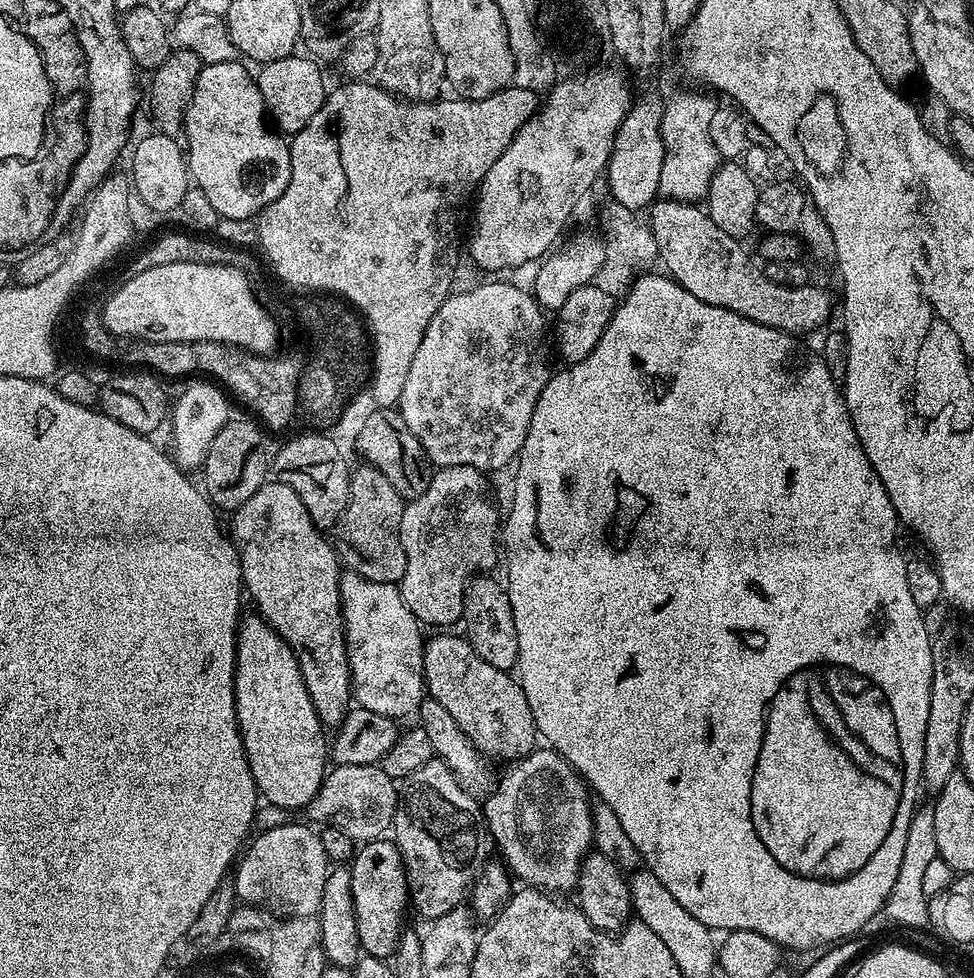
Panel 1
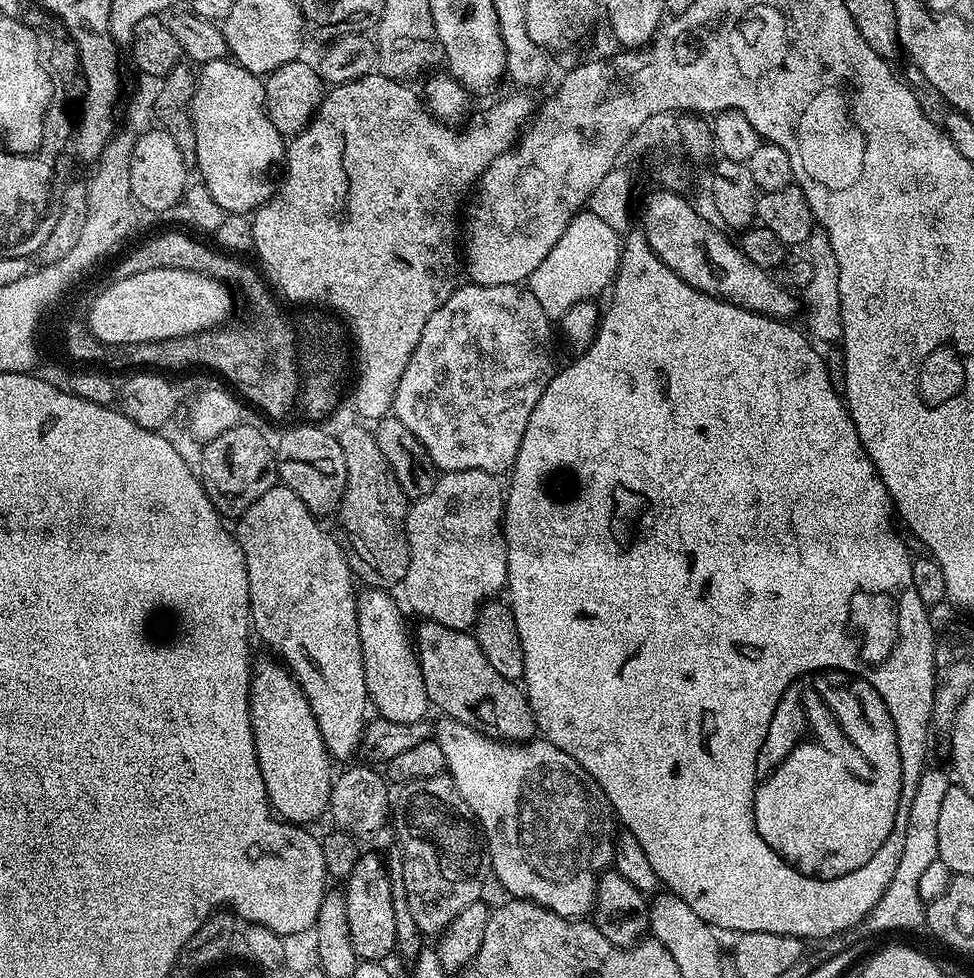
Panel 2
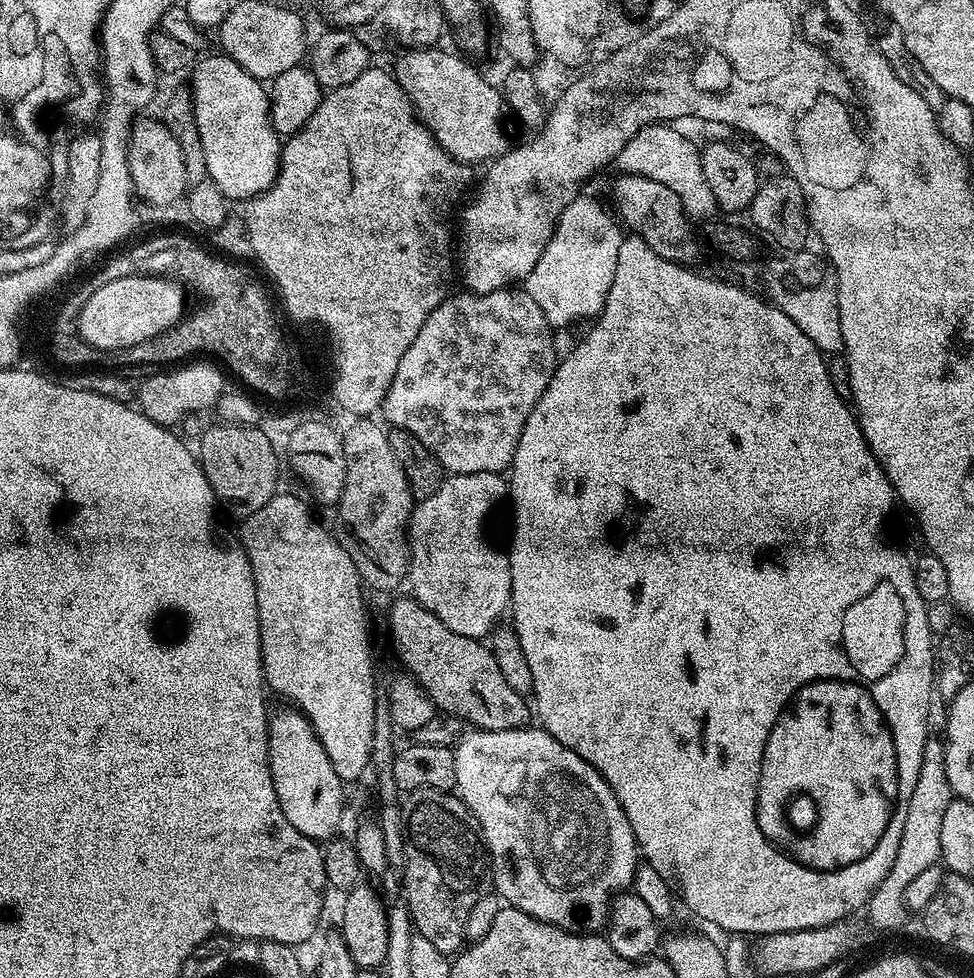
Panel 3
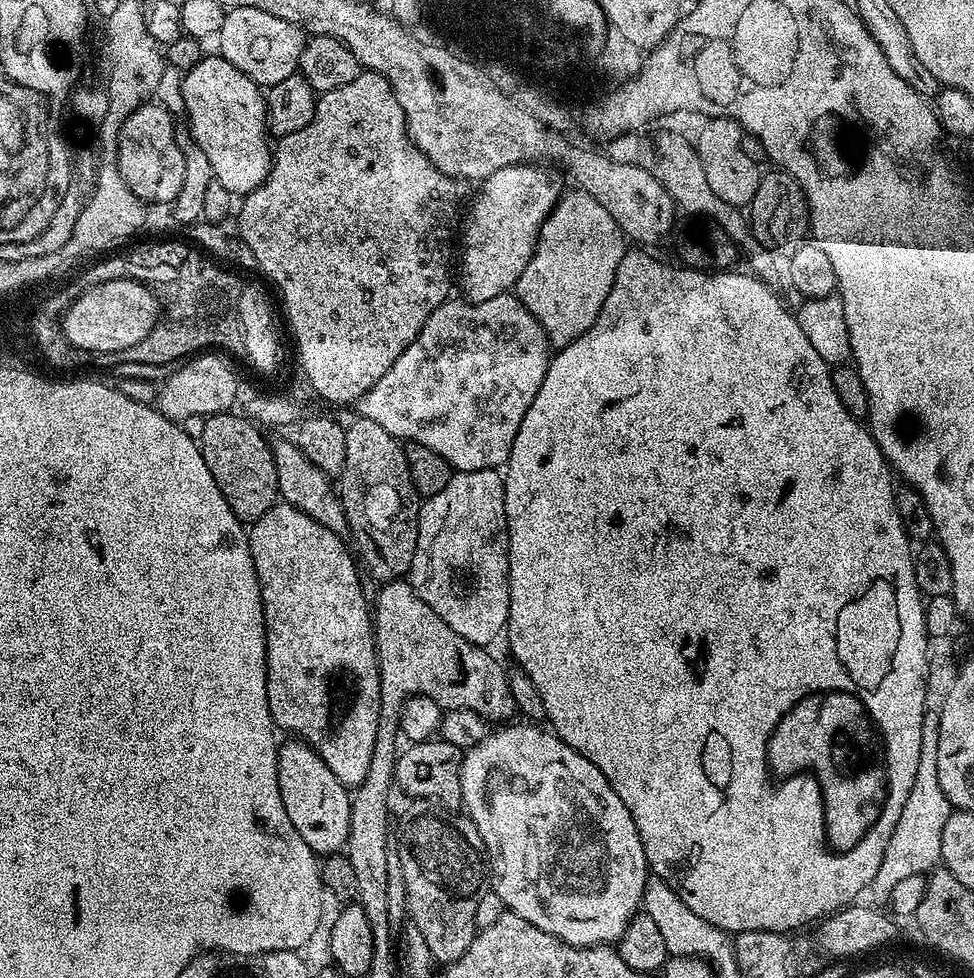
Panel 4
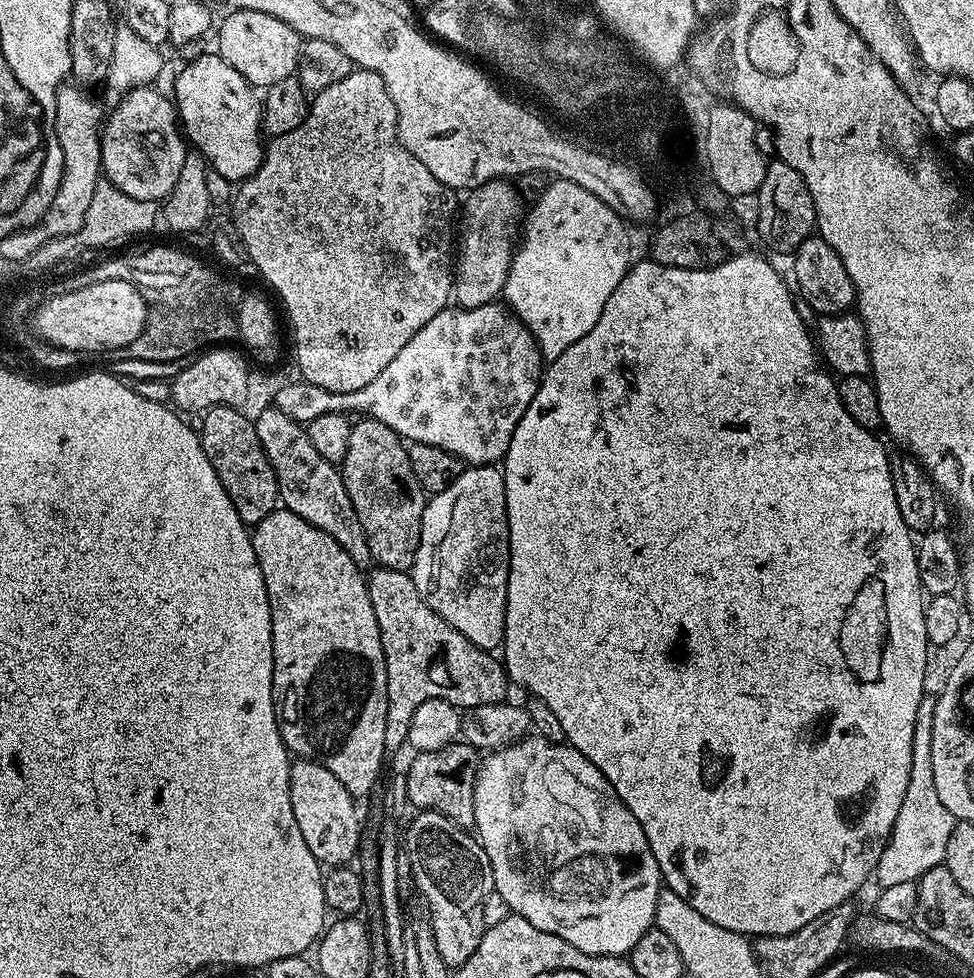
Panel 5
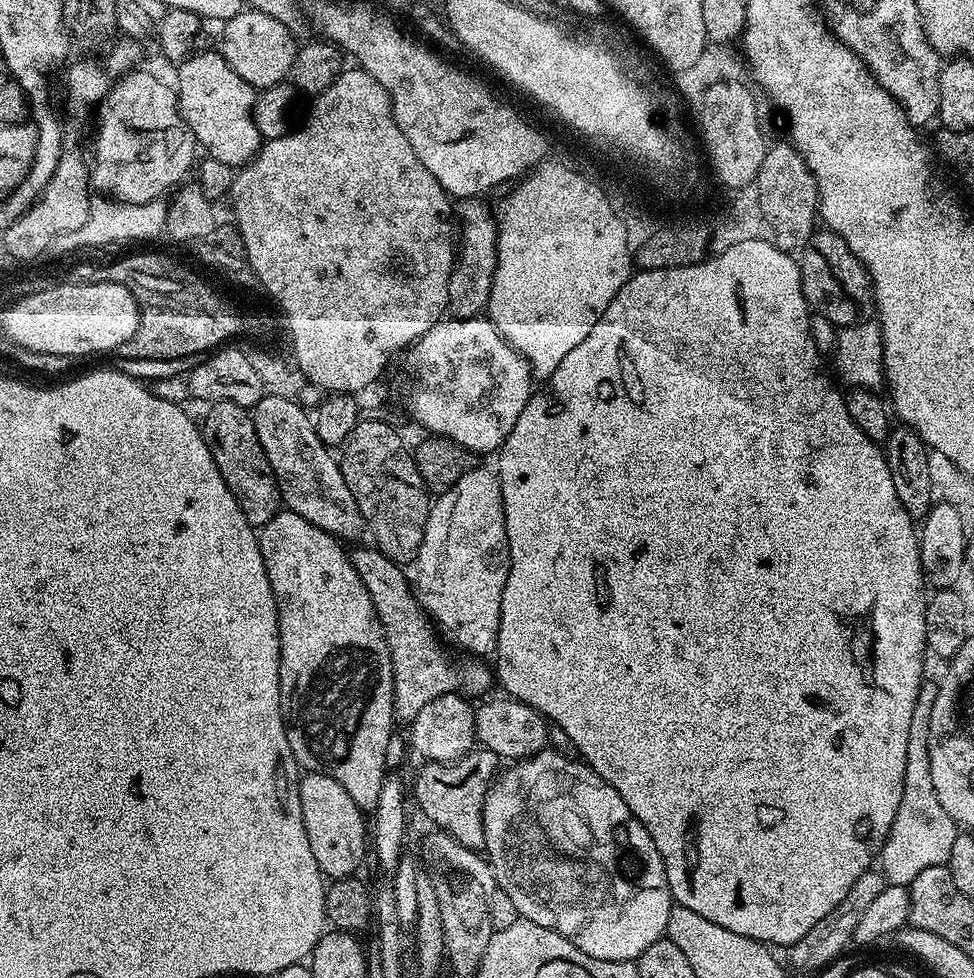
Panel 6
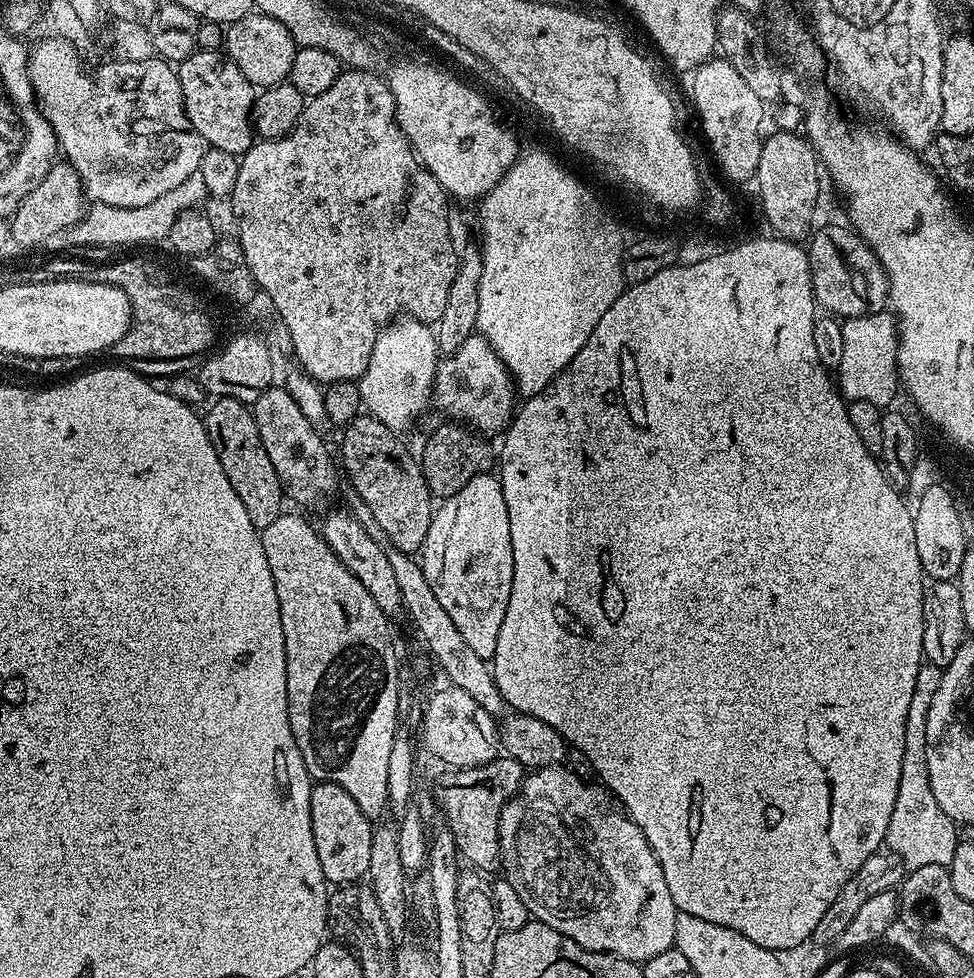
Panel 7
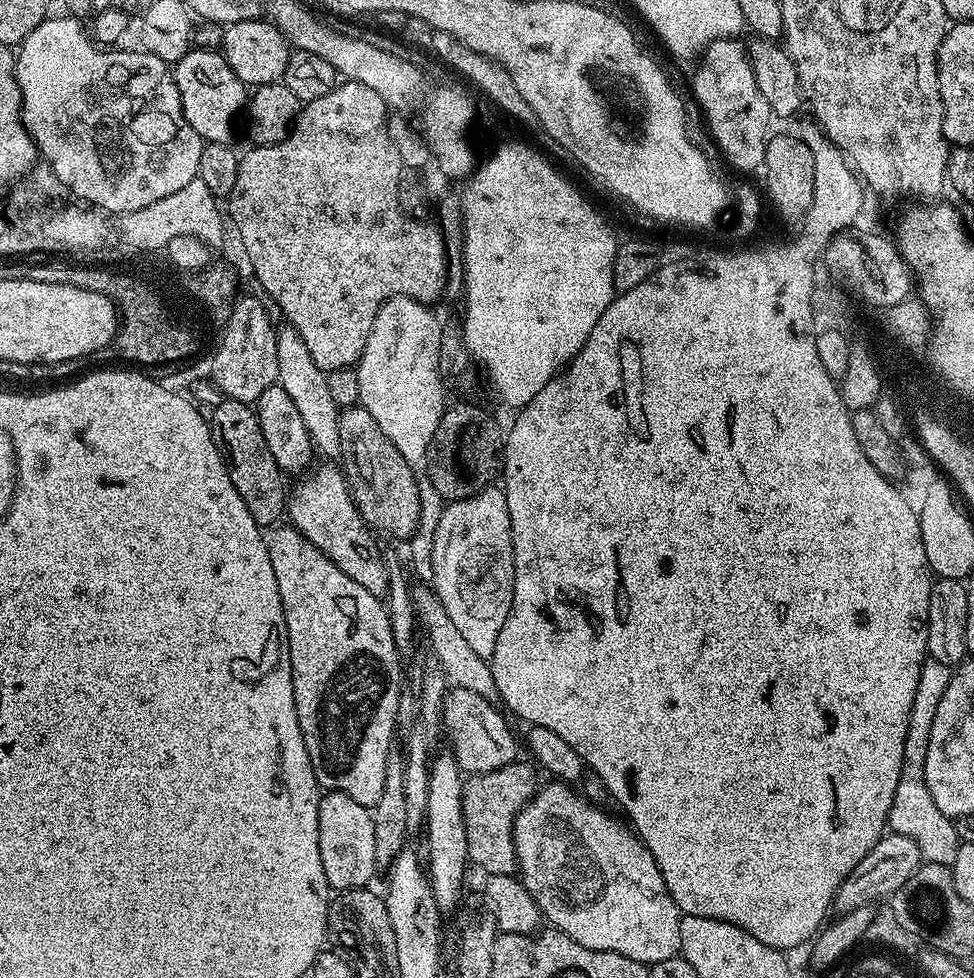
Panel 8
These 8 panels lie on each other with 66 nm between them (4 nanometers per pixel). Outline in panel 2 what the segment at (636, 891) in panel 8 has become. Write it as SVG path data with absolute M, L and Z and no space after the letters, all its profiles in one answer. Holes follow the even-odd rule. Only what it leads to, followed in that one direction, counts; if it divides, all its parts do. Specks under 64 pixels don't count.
M441 715L434 724L434 739L442 750L442 758L447 775L452 777L452 785L458 790L458 794L470 806L470 810L476 816L476 822L480 825L480 831L484 837L486 851L490 857L490 872L502 887L508 891L509 897L518 900L529 900L546 910L550 910L559 916L569 918L584 918L593 911L596 903L596 883L600 881L601 873L611 869L616 854L615 835L618 831L617 821L614 819L612 805L609 804L606 794L596 785L594 778L582 770L582 766L570 754L558 750L550 741L543 738L533 738L527 742L509 742L507 740L491 740L489 736L483 736L478 730L466 726L460 720Z

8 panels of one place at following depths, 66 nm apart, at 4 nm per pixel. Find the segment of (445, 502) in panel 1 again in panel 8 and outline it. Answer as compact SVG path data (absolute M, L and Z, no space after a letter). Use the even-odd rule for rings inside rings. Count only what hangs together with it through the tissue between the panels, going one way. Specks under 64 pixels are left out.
M489 486L475 492L470 498L453 500L445 507L433 538L433 578L430 581L437 599L445 607L459 633L476 654L491 658L494 646L498 646L498 634L506 626L506 618L512 609L514 594L514 554L512 553L512 527L510 510L506 506L503 487Z

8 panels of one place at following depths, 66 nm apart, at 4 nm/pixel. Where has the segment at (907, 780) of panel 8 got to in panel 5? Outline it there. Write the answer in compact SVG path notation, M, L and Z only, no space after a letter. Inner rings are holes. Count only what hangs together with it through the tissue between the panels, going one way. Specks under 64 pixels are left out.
M926 694L918 706L918 718L914 722L914 760L910 762L910 774L906 782L906 794L902 797L902 806L898 806L898 814L892 823L892 833L888 836L888 844L882 850L882 858L878 862L874 873L874 880L880 888L899 886L901 882L919 881L926 874L926 870L934 870L943 865L946 858L946 842L950 842L950 830L958 821L952 817L950 810L942 806L938 799L938 790L934 786L934 766L931 764L931 743L934 739L934 706L936 696Z

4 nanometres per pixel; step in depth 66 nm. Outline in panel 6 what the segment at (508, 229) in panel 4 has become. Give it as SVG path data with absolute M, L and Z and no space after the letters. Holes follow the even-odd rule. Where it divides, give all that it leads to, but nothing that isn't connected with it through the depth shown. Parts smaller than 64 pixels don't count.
M464 198L454 208L459 224L458 259L453 263L450 274L448 312L459 321L481 315L487 309L490 298L490 286L496 269L496 216L484 202L480 198Z

